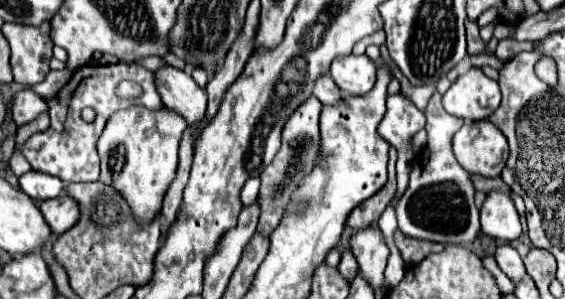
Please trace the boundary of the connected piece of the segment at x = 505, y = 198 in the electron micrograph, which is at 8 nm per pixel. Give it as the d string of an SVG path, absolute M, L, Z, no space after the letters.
M500 190L488 192L480 210L480 224L482 224L482 234L494 240L502 238L512 242L522 232L514 200L510 198L510 194Z

